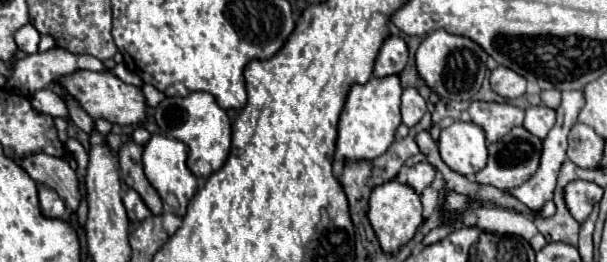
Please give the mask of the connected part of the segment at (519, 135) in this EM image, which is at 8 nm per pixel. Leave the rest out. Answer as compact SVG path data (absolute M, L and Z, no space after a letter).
M516 126L500 142L488 144L488 164L484 170L476 174L476 182L496 186L498 190L512 190L524 184L528 178L532 178L536 166L540 166L540 150L542 150L542 140L536 138L534 134L528 134L524 126Z

